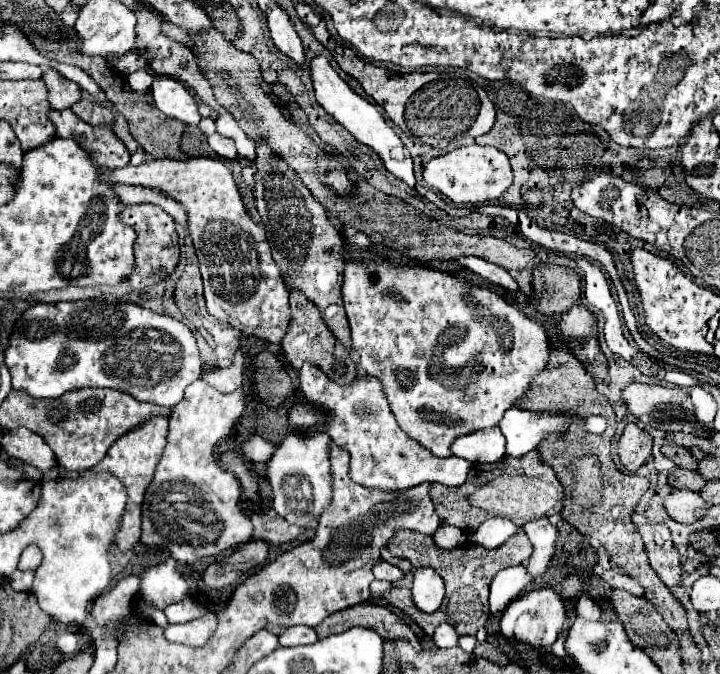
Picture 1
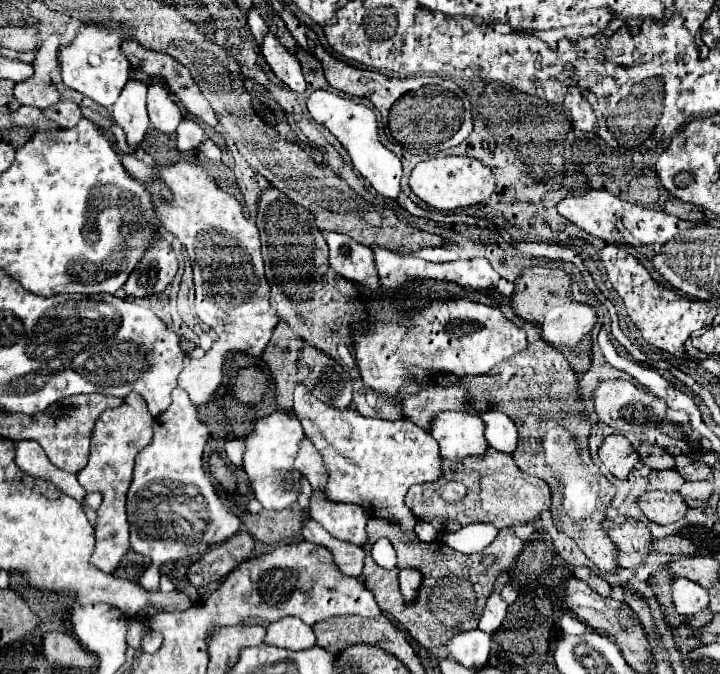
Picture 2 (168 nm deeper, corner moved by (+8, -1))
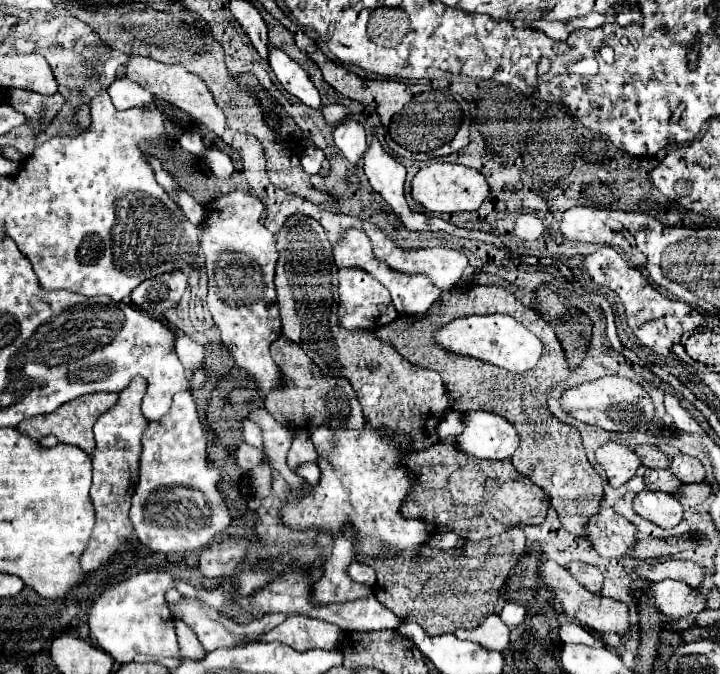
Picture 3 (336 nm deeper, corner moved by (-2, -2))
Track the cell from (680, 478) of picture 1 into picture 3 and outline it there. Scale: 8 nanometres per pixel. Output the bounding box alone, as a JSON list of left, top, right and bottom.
[644,469,682,493]

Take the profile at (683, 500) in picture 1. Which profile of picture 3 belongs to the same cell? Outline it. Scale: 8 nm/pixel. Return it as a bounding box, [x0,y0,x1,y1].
[634,491,684,529]

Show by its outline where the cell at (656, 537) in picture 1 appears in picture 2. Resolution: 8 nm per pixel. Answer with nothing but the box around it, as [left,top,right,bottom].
[602,516,652,568]

